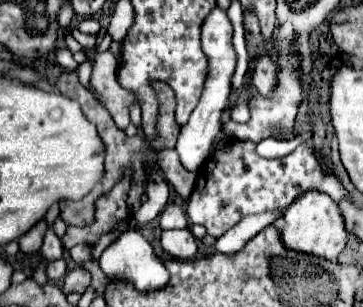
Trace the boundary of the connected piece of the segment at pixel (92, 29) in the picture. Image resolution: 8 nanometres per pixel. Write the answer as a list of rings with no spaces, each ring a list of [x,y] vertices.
[[[86,18],[86,20],[82,20],[82,22],[78,24],[78,30],[84,32],[84,34],[98,36],[98,32],[100,32],[100,22],[94,20],[94,18]]]

